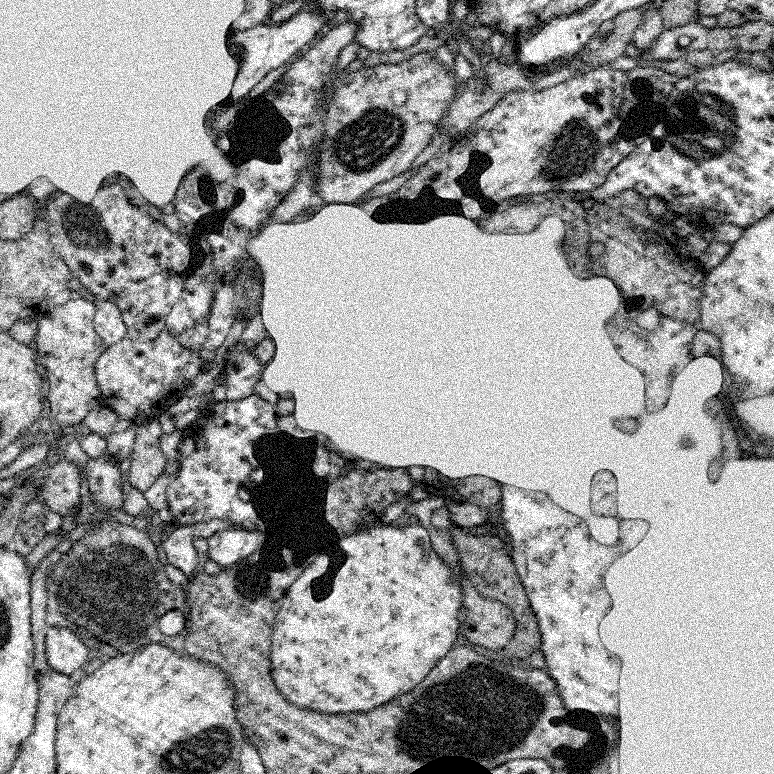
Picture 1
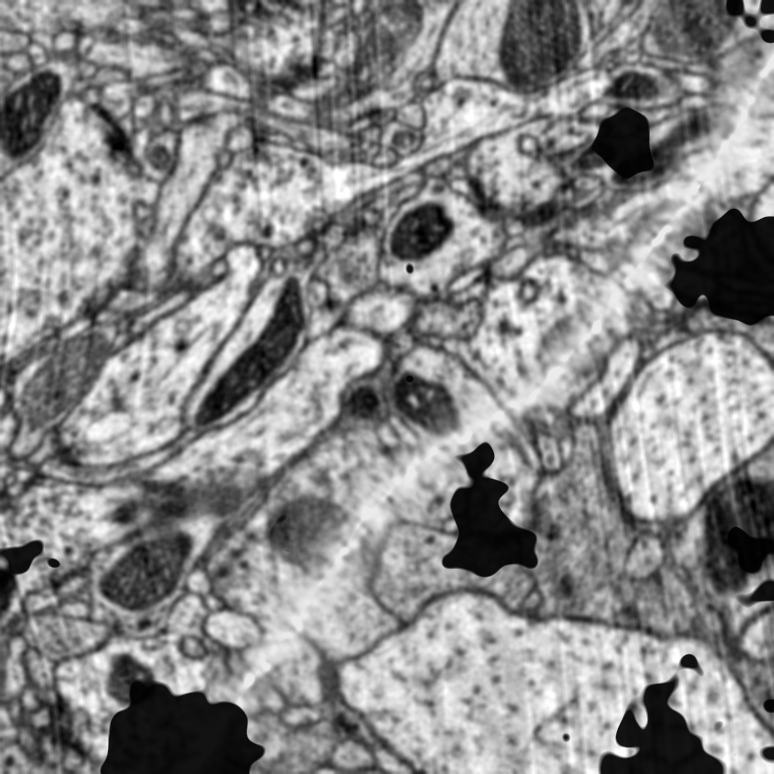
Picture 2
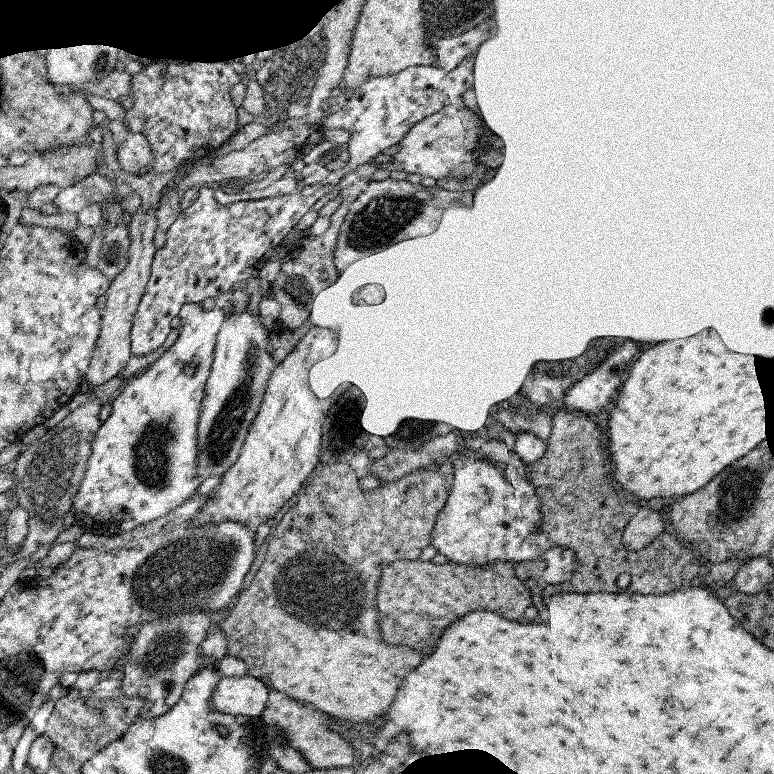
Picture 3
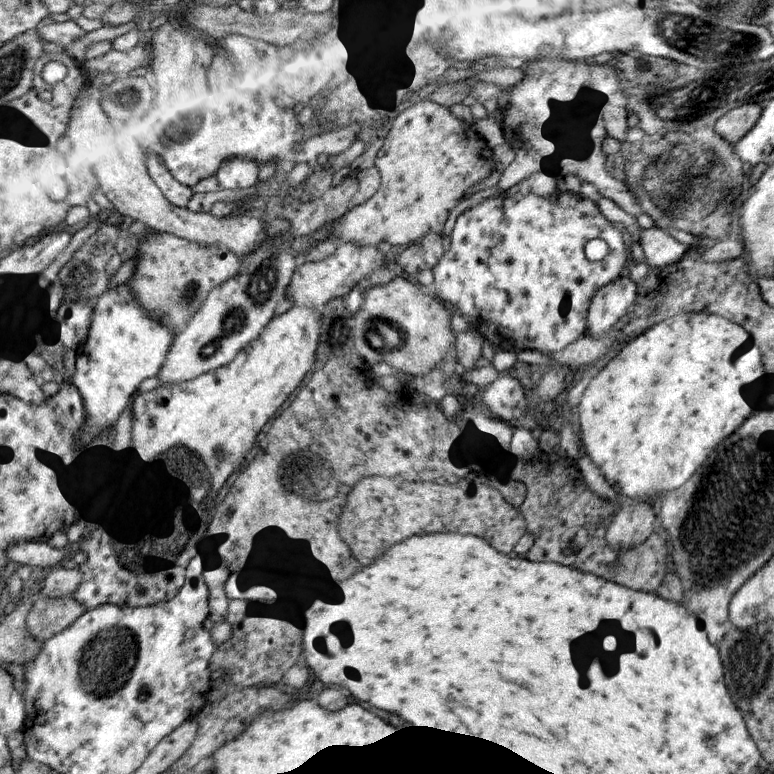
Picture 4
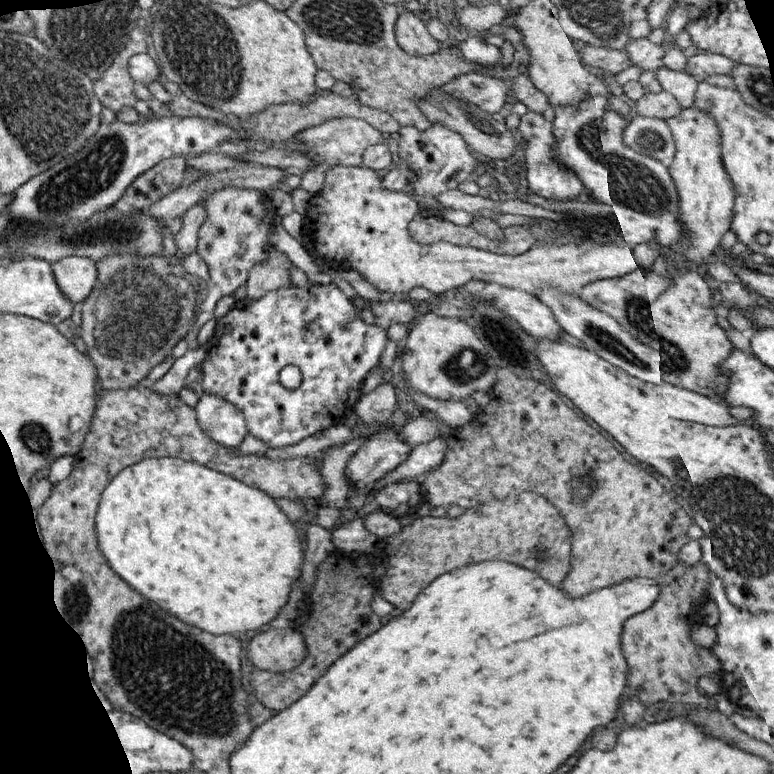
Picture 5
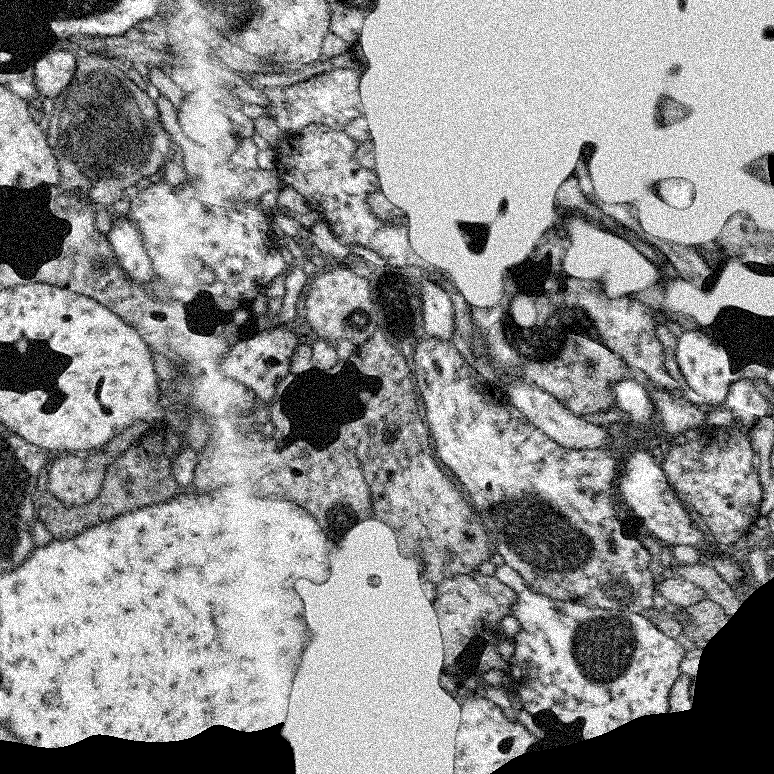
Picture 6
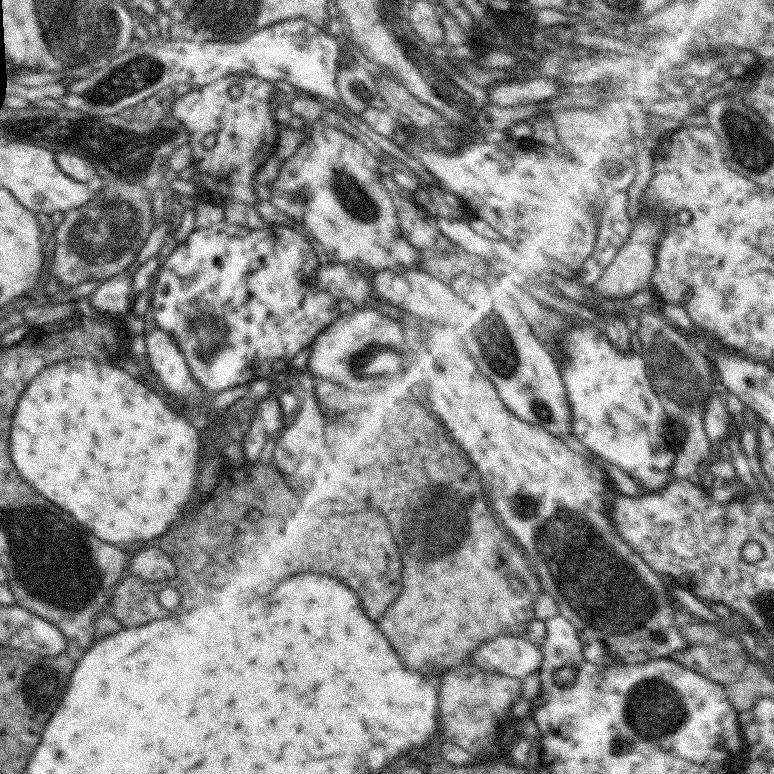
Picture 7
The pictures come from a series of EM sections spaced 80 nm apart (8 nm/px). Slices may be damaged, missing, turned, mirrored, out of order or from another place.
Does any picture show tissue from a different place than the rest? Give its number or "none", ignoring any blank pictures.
none

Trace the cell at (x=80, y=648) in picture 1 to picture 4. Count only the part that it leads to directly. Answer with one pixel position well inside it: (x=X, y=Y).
(x=734, y=125)

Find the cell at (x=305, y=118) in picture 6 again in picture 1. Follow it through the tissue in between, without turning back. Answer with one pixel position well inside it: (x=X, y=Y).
(x=69, y=348)

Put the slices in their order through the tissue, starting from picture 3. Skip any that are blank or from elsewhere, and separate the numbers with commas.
3, 2, 7, 4, 5, 6, 1

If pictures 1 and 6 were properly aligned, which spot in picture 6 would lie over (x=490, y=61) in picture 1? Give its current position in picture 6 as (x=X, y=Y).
(x=643, y=457)

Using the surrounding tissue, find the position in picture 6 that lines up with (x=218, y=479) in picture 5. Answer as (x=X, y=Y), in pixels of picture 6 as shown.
(x=96, y=316)

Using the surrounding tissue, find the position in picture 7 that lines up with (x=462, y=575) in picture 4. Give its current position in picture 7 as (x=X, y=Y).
(x=297, y=616)

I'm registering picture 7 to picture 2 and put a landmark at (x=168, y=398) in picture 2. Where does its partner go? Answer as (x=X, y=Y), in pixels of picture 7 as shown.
(x=576, y=392)

